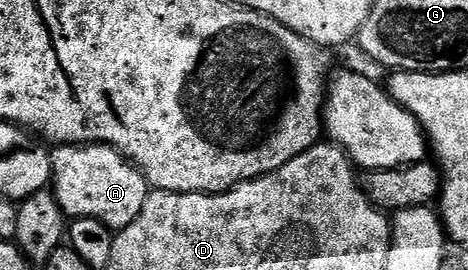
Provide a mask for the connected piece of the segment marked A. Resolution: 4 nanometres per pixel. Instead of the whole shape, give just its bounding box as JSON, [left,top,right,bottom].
[50,144,151,232]

